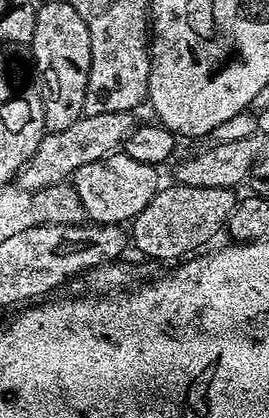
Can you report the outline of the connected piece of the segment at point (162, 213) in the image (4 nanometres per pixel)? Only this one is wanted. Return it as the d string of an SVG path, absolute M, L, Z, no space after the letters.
M178 183L162 186L141 215L132 221L129 229L132 246L157 261L182 260L226 228L239 202L236 195L234 190L227 188L189 187Z

